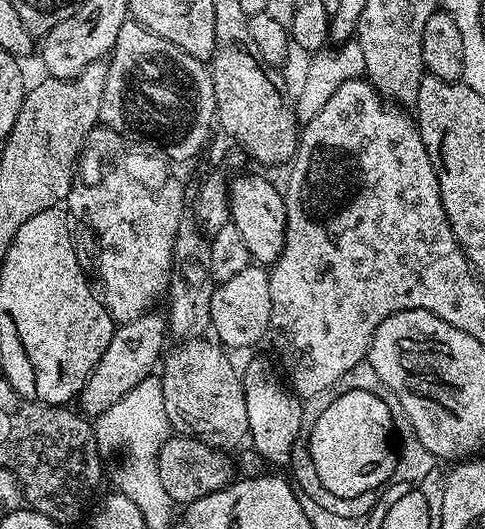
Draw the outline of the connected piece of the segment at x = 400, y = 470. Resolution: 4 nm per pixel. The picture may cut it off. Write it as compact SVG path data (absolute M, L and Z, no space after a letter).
M367 360L358 362L348 372L343 373L340 380L333 381L332 385L329 385L327 389L321 389L316 396L305 399L302 402L304 416L314 417L325 413L326 409L329 409L329 405L333 405L334 401L337 401L337 397L344 396L345 393L353 391L373 393L374 396L381 398L381 401L385 403L390 411L392 428L396 431L398 441L395 469L394 473L392 473L395 477L395 483L417 483L419 486L422 486L428 472L437 465L435 455L429 452L425 445L421 444L416 431L413 429L412 422L409 421L409 417L405 413L404 406L397 400L397 395L385 385L381 377L377 376L377 371L371 362Z

